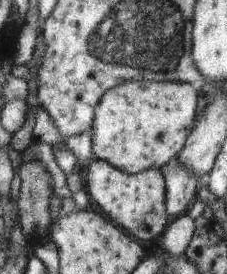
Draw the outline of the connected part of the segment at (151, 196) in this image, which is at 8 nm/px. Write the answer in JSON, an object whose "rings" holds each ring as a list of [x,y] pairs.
{"rings":[[[92,160],[87,166],[88,175],[83,178],[84,188],[94,202],[104,210],[106,218],[121,226],[138,241],[148,242],[166,230],[168,218],[164,208],[164,177],[162,170],[148,169],[142,173],[128,174],[111,163]]]}

